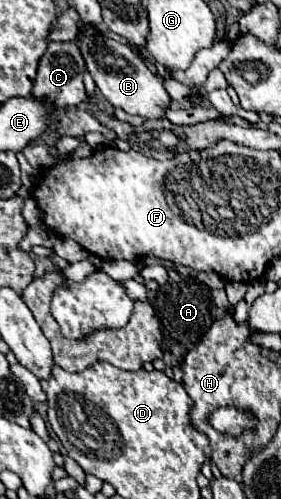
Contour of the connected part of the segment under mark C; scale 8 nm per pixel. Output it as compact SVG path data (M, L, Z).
M50 41L46 53L40 59L32 95L40 97L40 99L52 99L52 103L56 107L78 105L86 99L86 91L84 91L84 83L82 83L84 71L86 71L84 57L82 57L76 41Z

